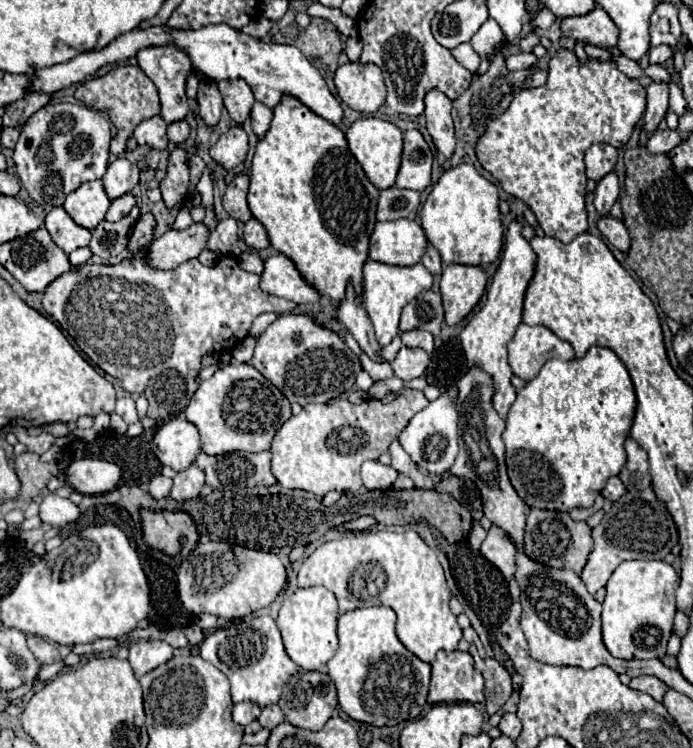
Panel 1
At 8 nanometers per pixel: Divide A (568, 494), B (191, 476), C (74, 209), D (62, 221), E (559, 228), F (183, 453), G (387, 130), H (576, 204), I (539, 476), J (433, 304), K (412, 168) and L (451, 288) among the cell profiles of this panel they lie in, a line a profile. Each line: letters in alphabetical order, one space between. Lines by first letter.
A I
B
C
D
E H
F
G
J
K
L

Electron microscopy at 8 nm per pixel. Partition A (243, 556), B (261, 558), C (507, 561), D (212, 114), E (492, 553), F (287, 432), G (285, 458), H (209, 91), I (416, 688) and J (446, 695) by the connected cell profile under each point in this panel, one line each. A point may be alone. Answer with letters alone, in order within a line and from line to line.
A B
C E
D H
F G
I
J

